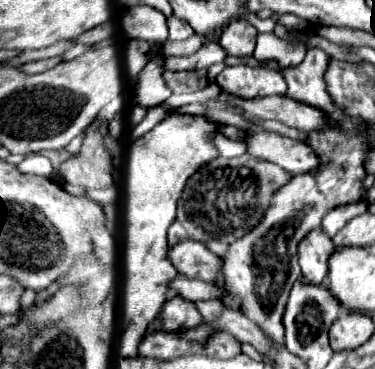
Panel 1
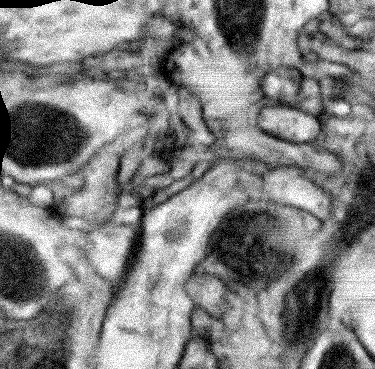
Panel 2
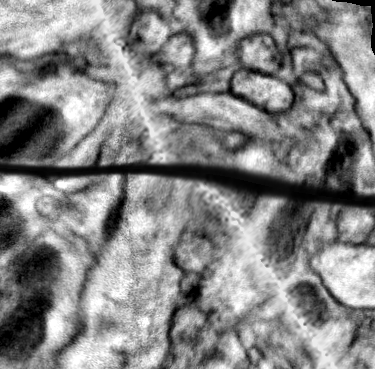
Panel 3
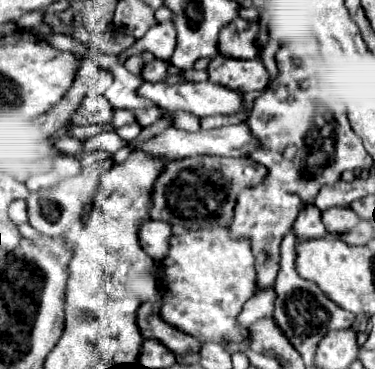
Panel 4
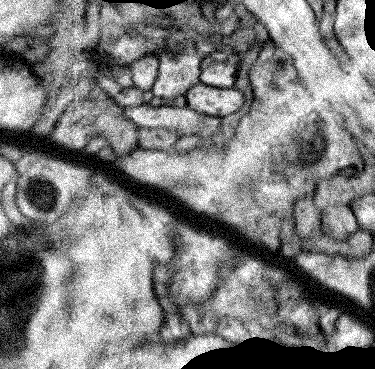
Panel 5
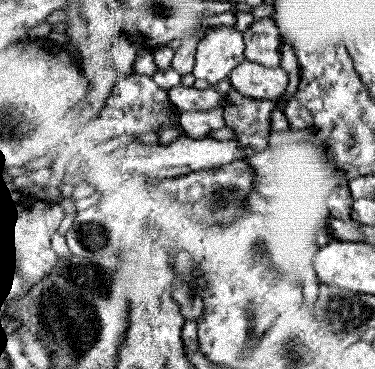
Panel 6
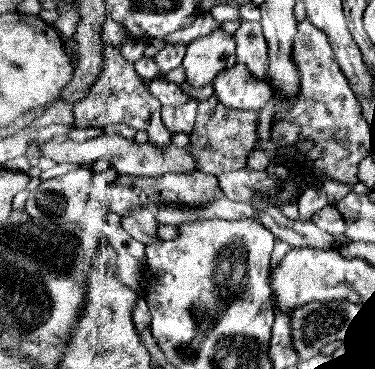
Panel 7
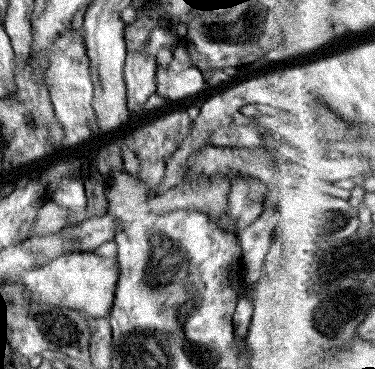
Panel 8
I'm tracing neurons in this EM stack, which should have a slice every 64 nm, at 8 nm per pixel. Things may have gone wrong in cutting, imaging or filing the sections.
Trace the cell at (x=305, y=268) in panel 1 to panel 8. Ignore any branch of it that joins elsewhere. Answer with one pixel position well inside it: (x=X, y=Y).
(x=69, y=192)

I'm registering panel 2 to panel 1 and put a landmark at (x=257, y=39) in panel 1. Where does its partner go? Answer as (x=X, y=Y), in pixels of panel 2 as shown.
(x=300, y=83)

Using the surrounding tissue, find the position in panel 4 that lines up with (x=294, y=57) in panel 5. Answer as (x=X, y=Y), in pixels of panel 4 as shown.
(x=319, y=29)

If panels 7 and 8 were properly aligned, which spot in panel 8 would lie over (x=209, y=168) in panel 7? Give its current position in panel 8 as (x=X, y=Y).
(x=169, y=148)

